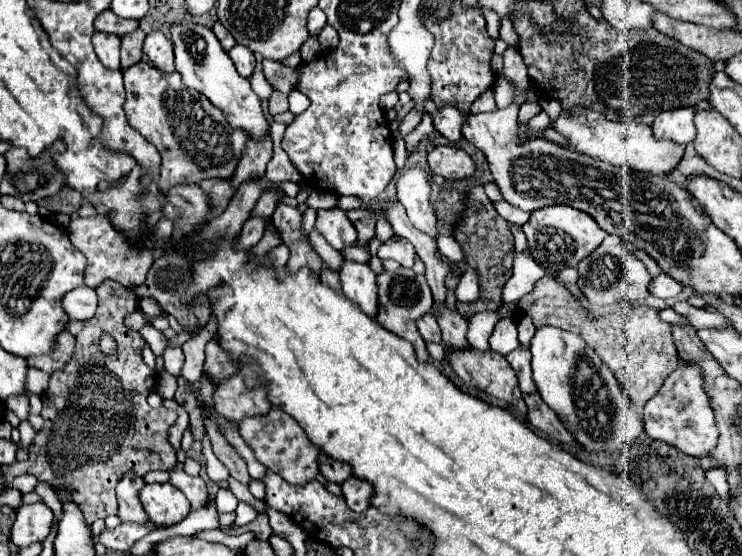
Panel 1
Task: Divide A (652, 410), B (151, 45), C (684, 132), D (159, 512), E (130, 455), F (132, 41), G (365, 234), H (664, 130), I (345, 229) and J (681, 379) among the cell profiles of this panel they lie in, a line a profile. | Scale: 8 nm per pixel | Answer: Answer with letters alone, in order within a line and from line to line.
A J
B
C H
D
E
F
G
I

